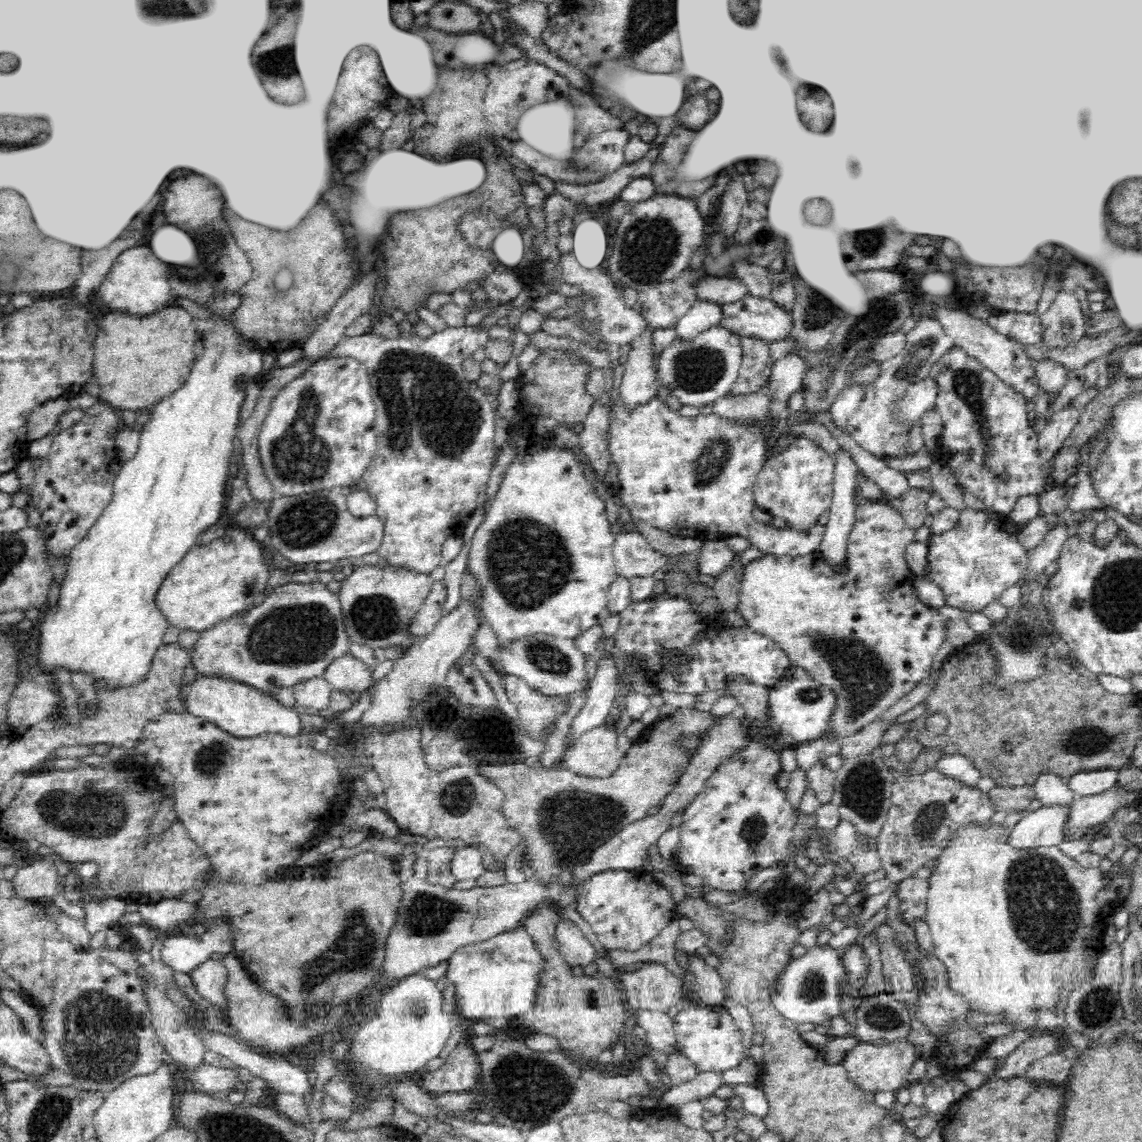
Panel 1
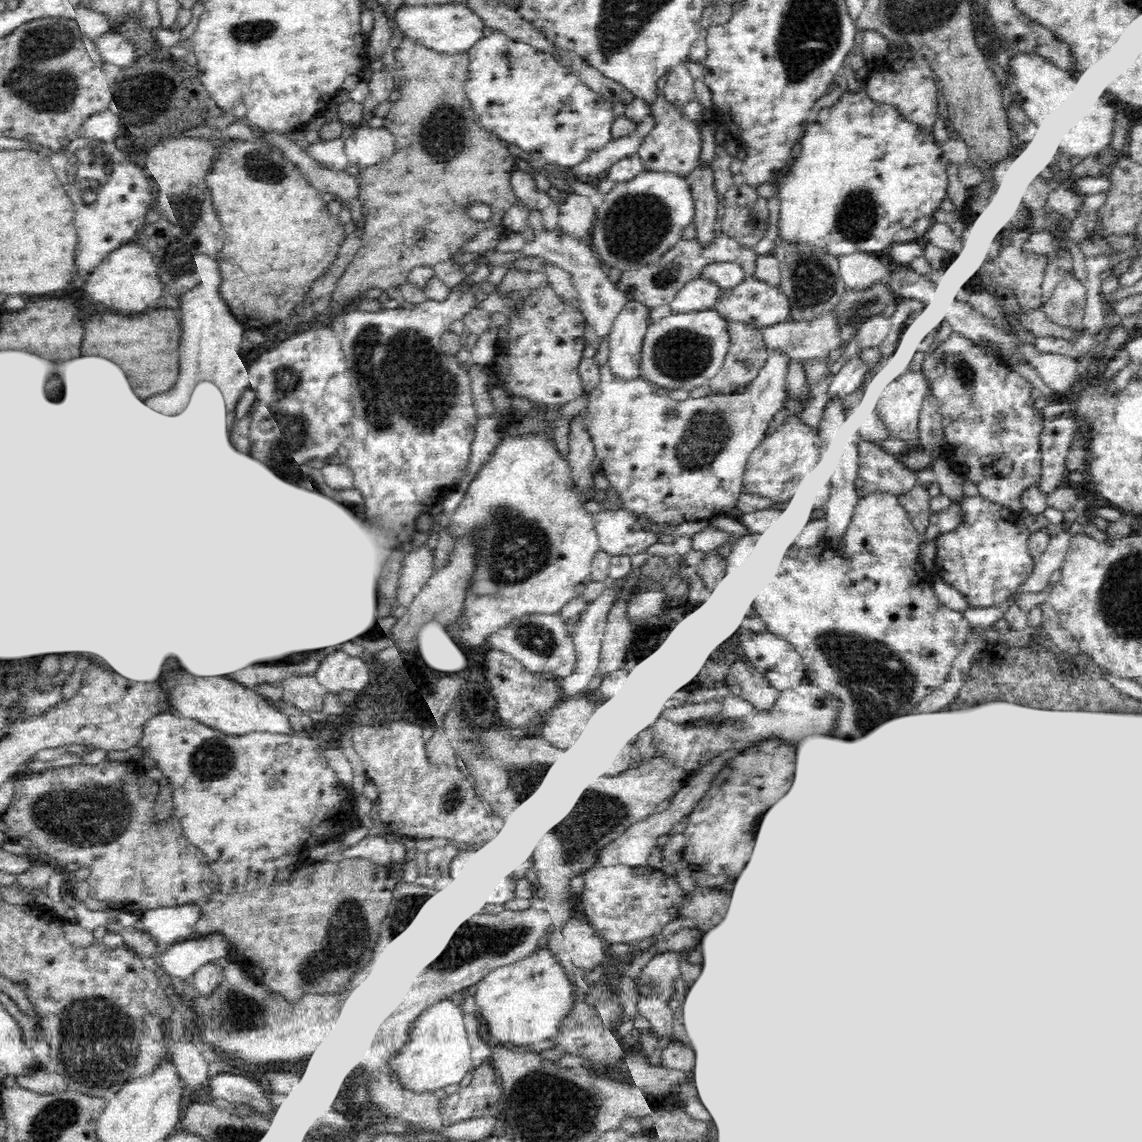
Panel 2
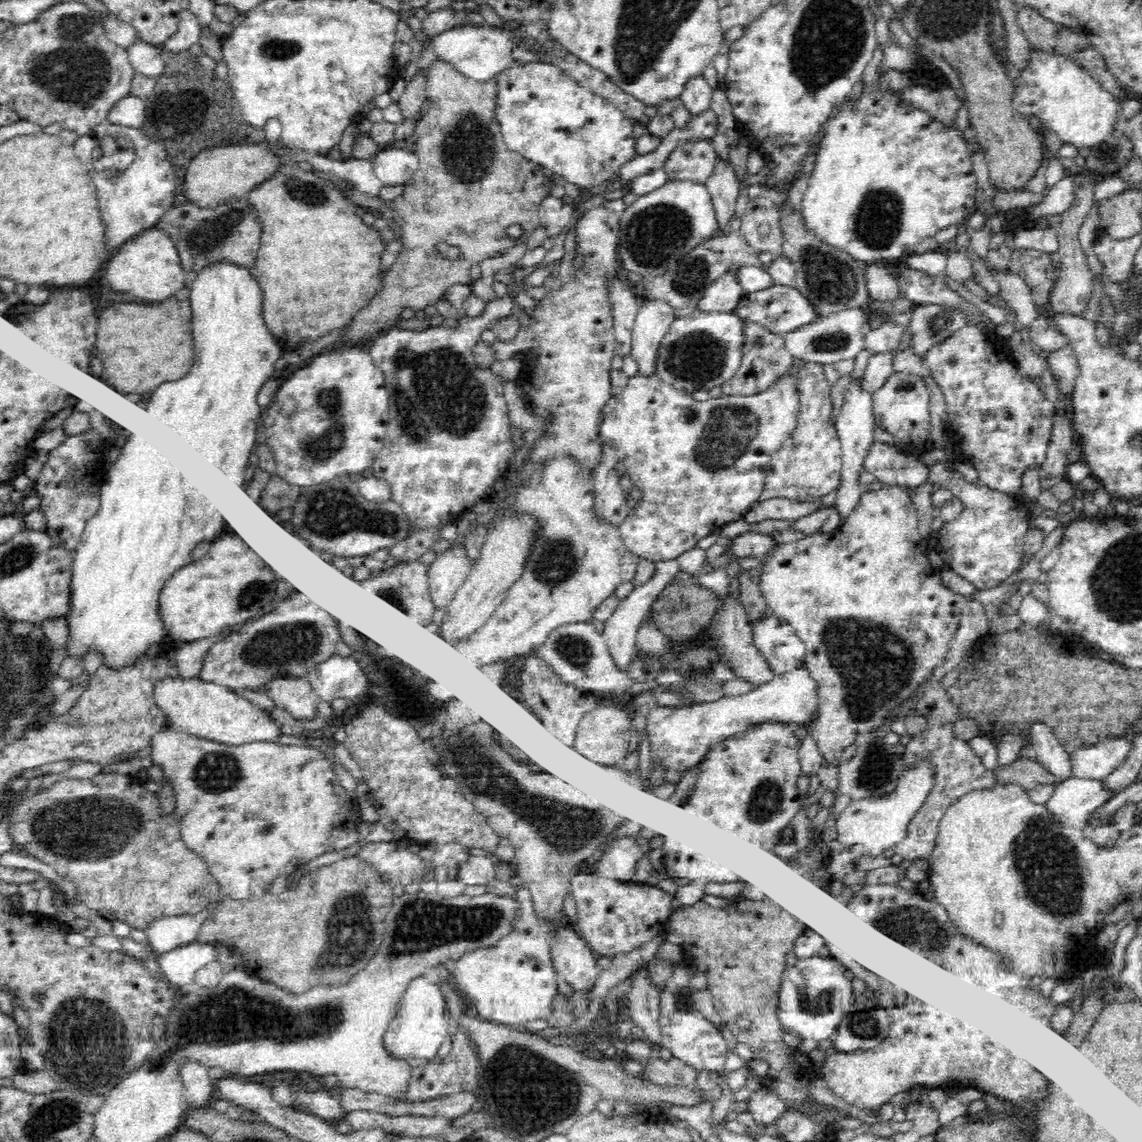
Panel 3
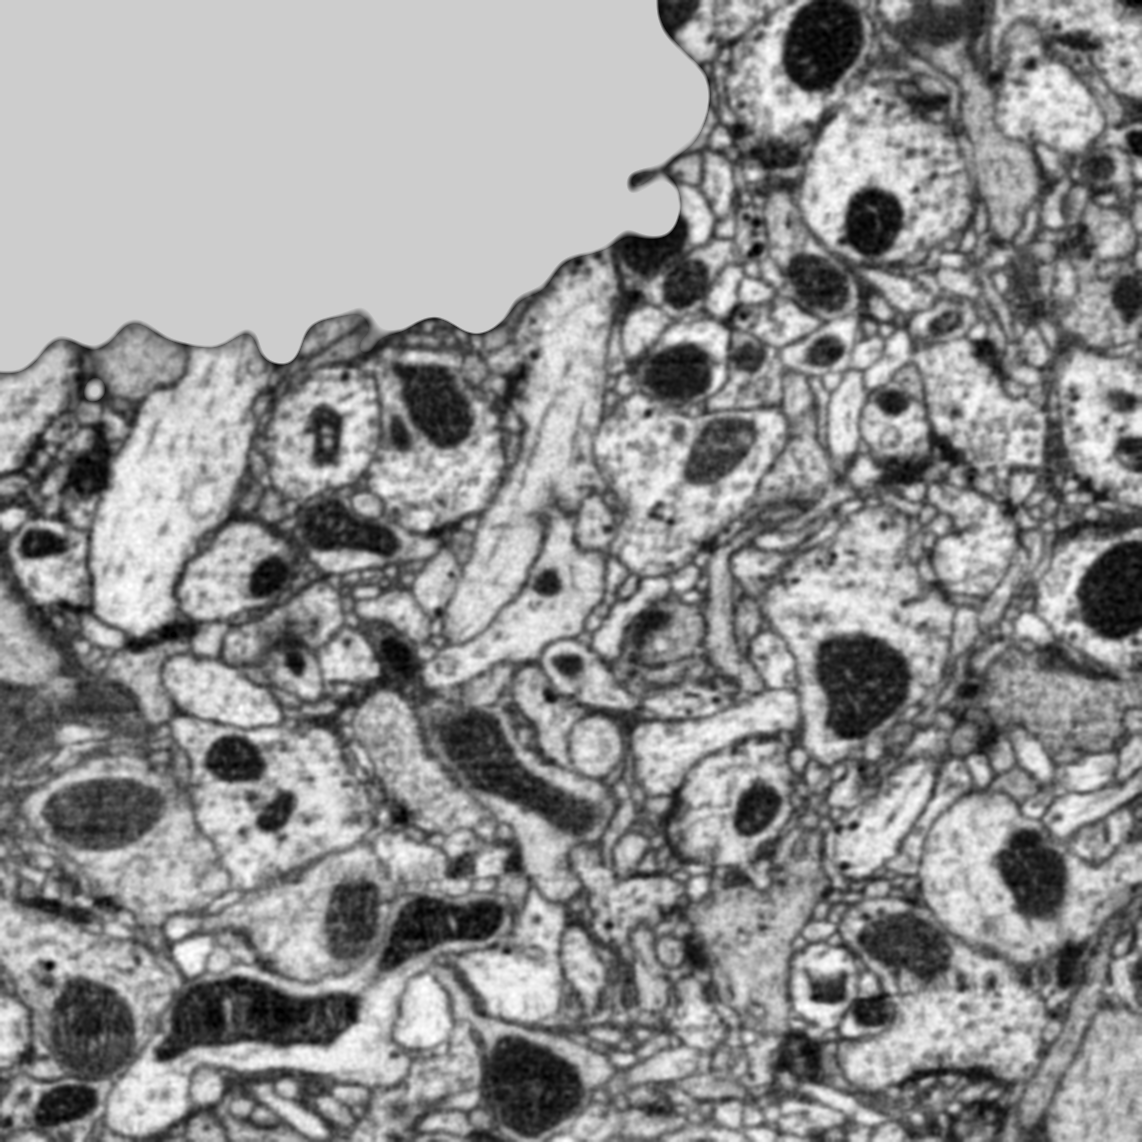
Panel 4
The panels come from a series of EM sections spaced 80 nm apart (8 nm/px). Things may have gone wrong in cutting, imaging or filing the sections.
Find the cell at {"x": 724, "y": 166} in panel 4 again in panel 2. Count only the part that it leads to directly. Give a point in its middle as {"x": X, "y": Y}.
{"x": 701, "y": 181}

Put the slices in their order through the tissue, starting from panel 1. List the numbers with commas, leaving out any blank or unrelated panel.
1, 2, 3, 4

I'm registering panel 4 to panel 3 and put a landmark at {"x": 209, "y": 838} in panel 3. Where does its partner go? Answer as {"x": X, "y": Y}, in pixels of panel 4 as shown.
{"x": 218, "y": 825}

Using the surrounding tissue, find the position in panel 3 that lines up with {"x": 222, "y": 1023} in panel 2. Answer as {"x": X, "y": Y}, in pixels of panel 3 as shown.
{"x": 221, "y": 1026}

